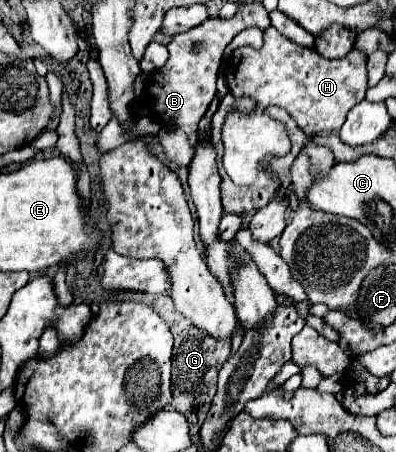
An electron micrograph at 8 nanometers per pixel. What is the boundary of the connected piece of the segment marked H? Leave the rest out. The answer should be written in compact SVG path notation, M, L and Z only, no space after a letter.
M267 29L261 49L239 47L225 65L225 81L229 91L239 97L247 95L257 105L277 105L285 109L305 135L337 133L345 123L347 111L365 98L367 91L367 57L351 51L343 59L325 59L315 49L291 43L275 29Z

